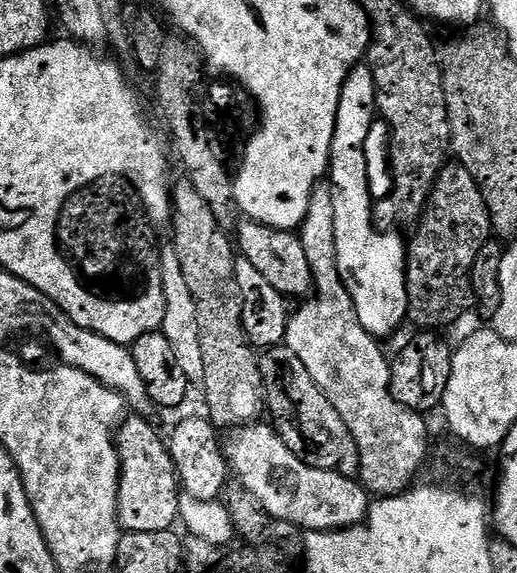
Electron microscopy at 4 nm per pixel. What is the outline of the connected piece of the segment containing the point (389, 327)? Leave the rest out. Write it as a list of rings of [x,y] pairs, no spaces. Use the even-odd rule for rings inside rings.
[[[360,64],[354,70],[349,72],[349,76],[343,85],[341,92],[341,100],[337,104],[337,120],[335,121],[335,131],[333,132],[333,144],[331,145],[331,165],[329,167],[329,182],[333,187],[331,195],[333,196],[333,232],[337,240],[337,272],[341,272],[341,280],[345,284],[345,288],[349,292],[349,296],[353,300],[353,308],[357,312],[357,320],[361,324],[361,328],[365,328],[365,332],[369,332],[376,340],[384,340],[402,322],[408,321],[407,316],[407,247],[406,241],[402,242],[395,234],[386,234],[383,230],[375,230],[375,226],[371,223],[371,182],[367,179],[367,154],[363,149],[367,146],[367,137],[371,134],[371,121],[376,121],[377,107],[375,104],[375,81],[371,75],[371,68],[366,64]]]

